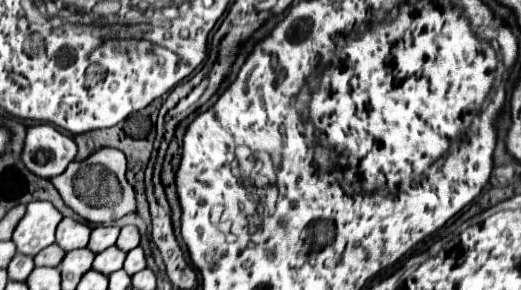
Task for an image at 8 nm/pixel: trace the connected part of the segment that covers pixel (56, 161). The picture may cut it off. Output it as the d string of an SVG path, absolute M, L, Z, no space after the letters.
M34 125L26 129L22 163L38 177L56 177L76 155L76 143L54 125Z

